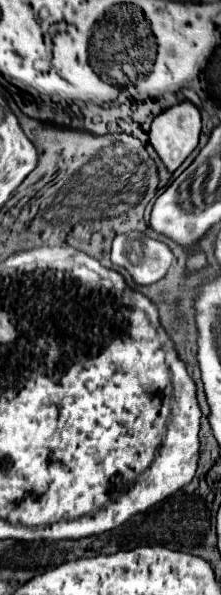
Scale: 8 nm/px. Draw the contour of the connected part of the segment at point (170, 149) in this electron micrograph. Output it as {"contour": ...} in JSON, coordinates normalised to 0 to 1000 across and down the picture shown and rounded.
{"contour":[[[855,168],[774,178],[701,195],[674,218],[674,239],[756,279],[792,289],[819,272],[891,249],[910,225],[910,192]]]}

